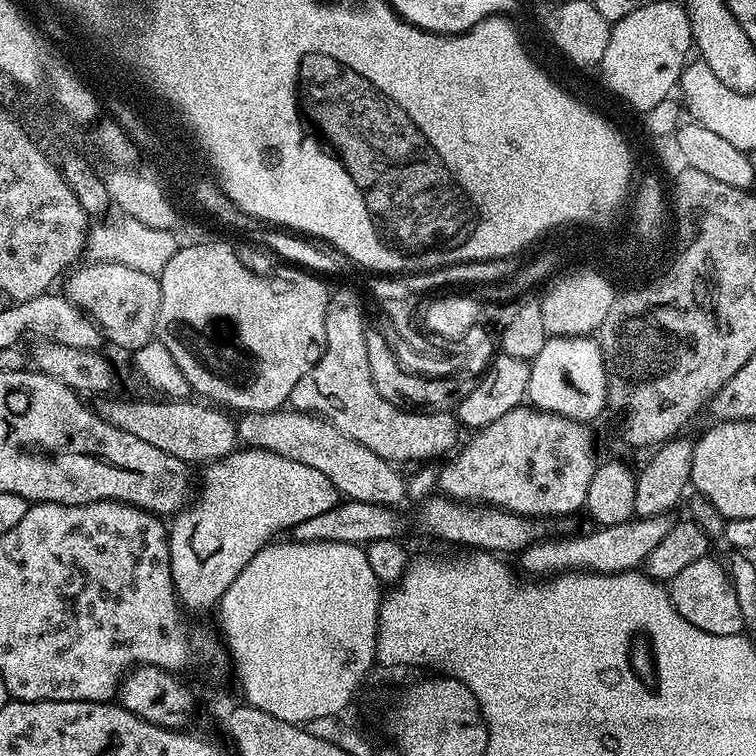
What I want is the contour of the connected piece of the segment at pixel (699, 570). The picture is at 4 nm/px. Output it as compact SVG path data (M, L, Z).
M705 555L690 562L682 574L678 574L670 581L670 595L672 604L686 622L698 626L706 634L719 636L738 636L745 631L746 619L738 606L738 598L732 587L732 580L728 575L727 567L711 555Z

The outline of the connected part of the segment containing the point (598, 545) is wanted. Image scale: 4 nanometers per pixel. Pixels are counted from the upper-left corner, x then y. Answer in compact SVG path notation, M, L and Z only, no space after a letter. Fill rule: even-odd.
M671 515L641 516L622 522L597 527L597 532L585 536L568 536L565 540L545 538L529 544L519 553L520 564L532 578L551 578L562 572L583 570L586 572L630 572L639 569L648 555L666 538L674 520Z

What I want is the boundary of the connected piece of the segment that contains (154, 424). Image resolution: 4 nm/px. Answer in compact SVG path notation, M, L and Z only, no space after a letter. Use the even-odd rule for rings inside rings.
M100 398L95 401L94 407L97 412L99 412L102 419L106 422L110 422L114 426L118 426L122 430L126 430L128 434L134 434L138 438L142 438L142 442L150 442L150 446L158 446L158 450L162 450L166 454L170 454L174 458L184 461L185 464L189 466L195 466L195 464L200 464L199 466L207 465L209 462L214 460L221 460L224 456L229 456L230 453L237 451L238 444L236 444L236 434L238 436L238 424L235 420L232 421L230 417L227 416L229 413L227 411L221 410L216 406L209 406L207 403L198 402L202 404L191 404L188 400L174 400L178 398L156 398L160 400L104 400L108 398Z

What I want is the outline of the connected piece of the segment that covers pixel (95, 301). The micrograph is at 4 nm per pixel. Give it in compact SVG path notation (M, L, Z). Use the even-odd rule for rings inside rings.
M112 260L88 262L69 280L66 296L81 311L95 318L107 333L107 339L120 348L141 350L157 339L162 290L159 279L151 271L115 264Z

